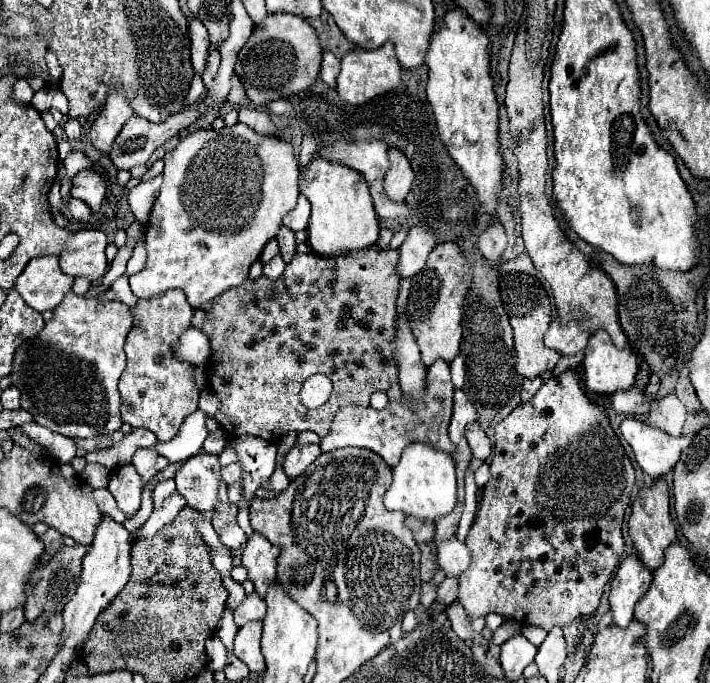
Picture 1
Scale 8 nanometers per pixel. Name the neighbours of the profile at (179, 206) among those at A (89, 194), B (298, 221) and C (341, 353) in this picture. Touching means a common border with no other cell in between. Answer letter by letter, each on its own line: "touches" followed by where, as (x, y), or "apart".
A: apart
B: touches (291, 210)
C: touches (231, 288)

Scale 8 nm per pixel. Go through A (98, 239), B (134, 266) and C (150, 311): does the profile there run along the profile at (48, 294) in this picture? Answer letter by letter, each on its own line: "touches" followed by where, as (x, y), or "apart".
A: touches (61, 269)
B: apart
C: apart

